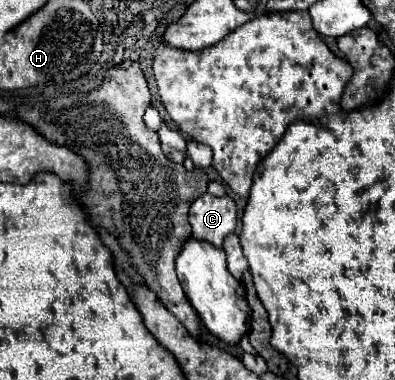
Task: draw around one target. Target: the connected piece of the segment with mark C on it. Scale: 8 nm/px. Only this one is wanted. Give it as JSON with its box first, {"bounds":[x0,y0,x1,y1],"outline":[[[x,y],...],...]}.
{"bounds":[190,194,236,248],"outline":[[[204,194],[196,198],[190,206],[190,226],[192,238],[206,240],[220,248],[222,240],[236,228],[236,204],[230,196],[216,198]]]}

